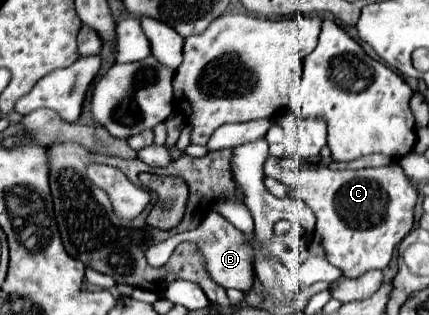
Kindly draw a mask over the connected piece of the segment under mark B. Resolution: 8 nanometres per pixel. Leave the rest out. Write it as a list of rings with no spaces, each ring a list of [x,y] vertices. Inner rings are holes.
[[[210,212],[198,228],[190,230],[190,232],[182,232],[182,234],[174,234],[170,236],[168,240],[160,242],[160,244],[154,244],[146,250],[146,260],[150,266],[162,266],[168,262],[170,254],[174,252],[174,248],[180,244],[180,242],[192,242],[198,246],[202,258],[204,258],[204,266],[206,266],[206,272],[208,276],[224,286],[224,288],[236,288],[236,290],[242,290],[242,292],[248,292],[252,288],[252,246],[250,246],[250,240],[252,240],[252,234],[244,234],[240,230],[234,228],[234,224],[230,224],[222,214],[218,212]]]

